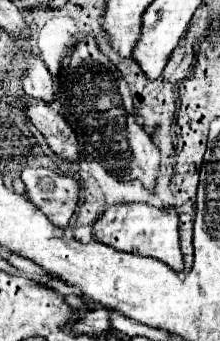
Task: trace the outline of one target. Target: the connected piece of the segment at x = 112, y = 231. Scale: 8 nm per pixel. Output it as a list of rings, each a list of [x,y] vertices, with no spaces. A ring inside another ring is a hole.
[[[120,203],[108,207],[94,223],[94,237],[118,251],[136,253],[164,261],[174,271],[184,271],[184,259],[178,239],[178,211],[176,207],[154,207],[150,203]]]

